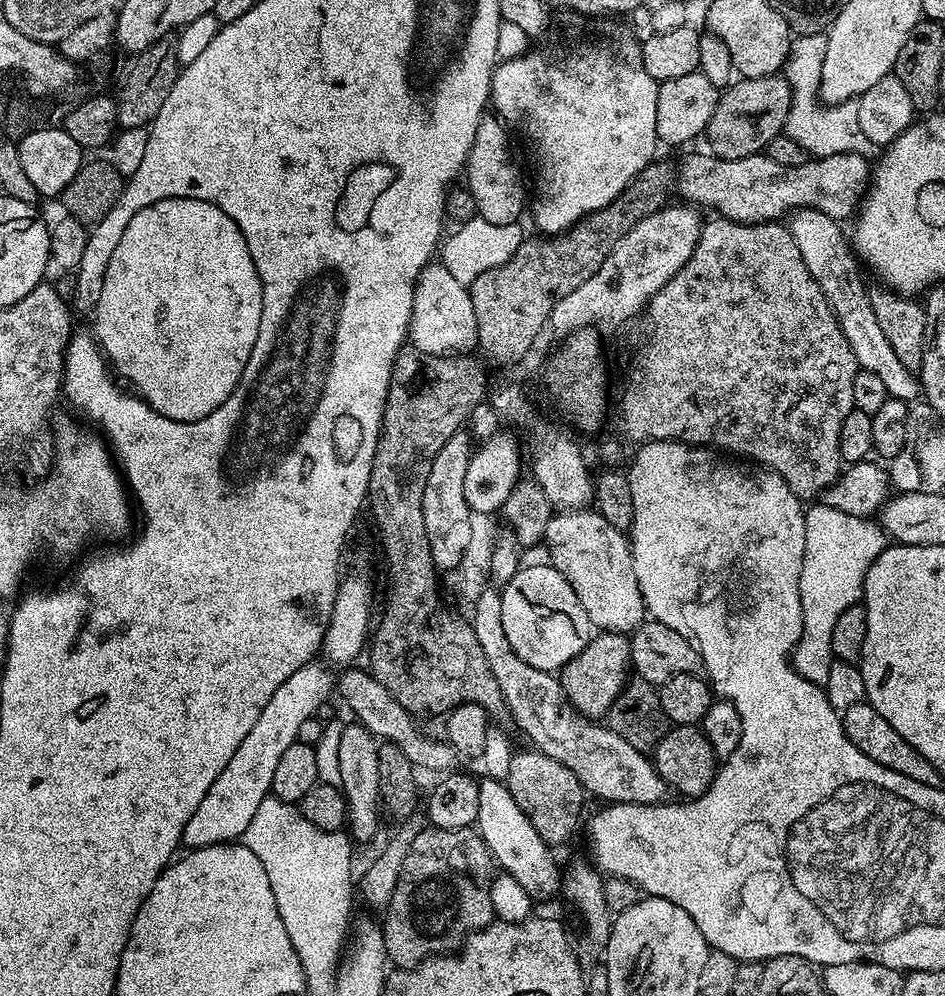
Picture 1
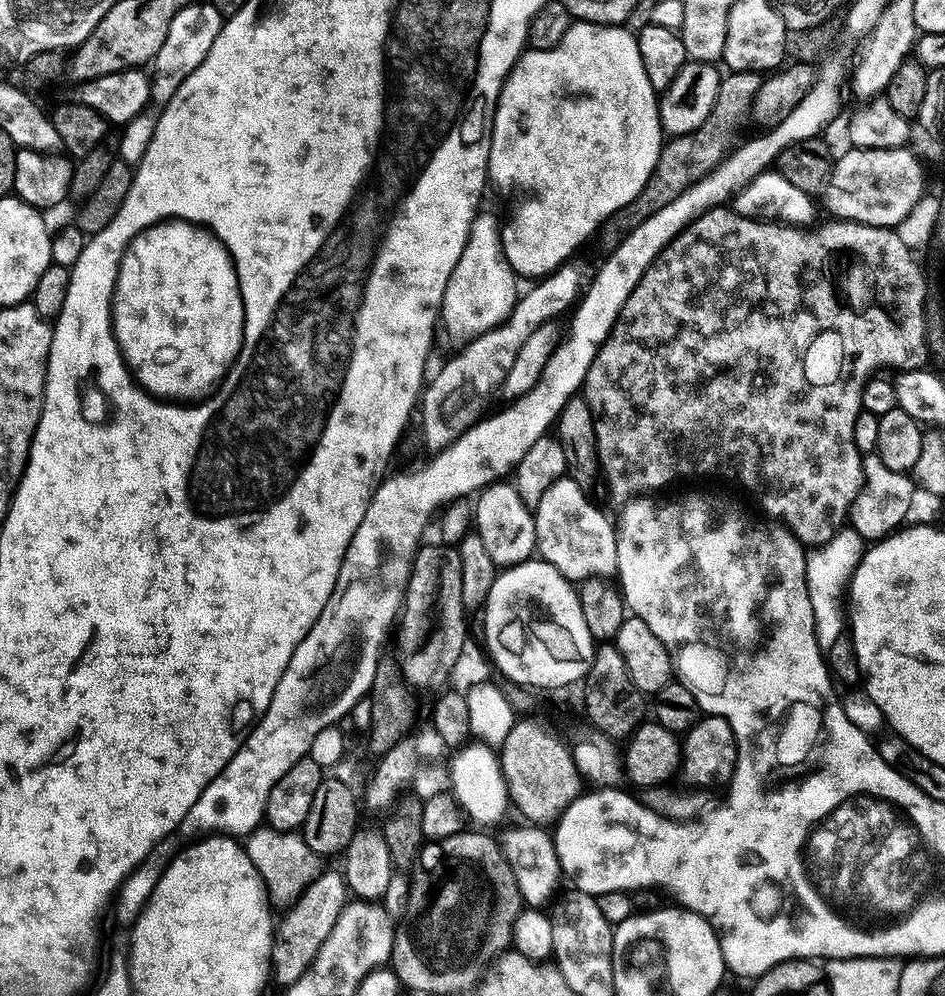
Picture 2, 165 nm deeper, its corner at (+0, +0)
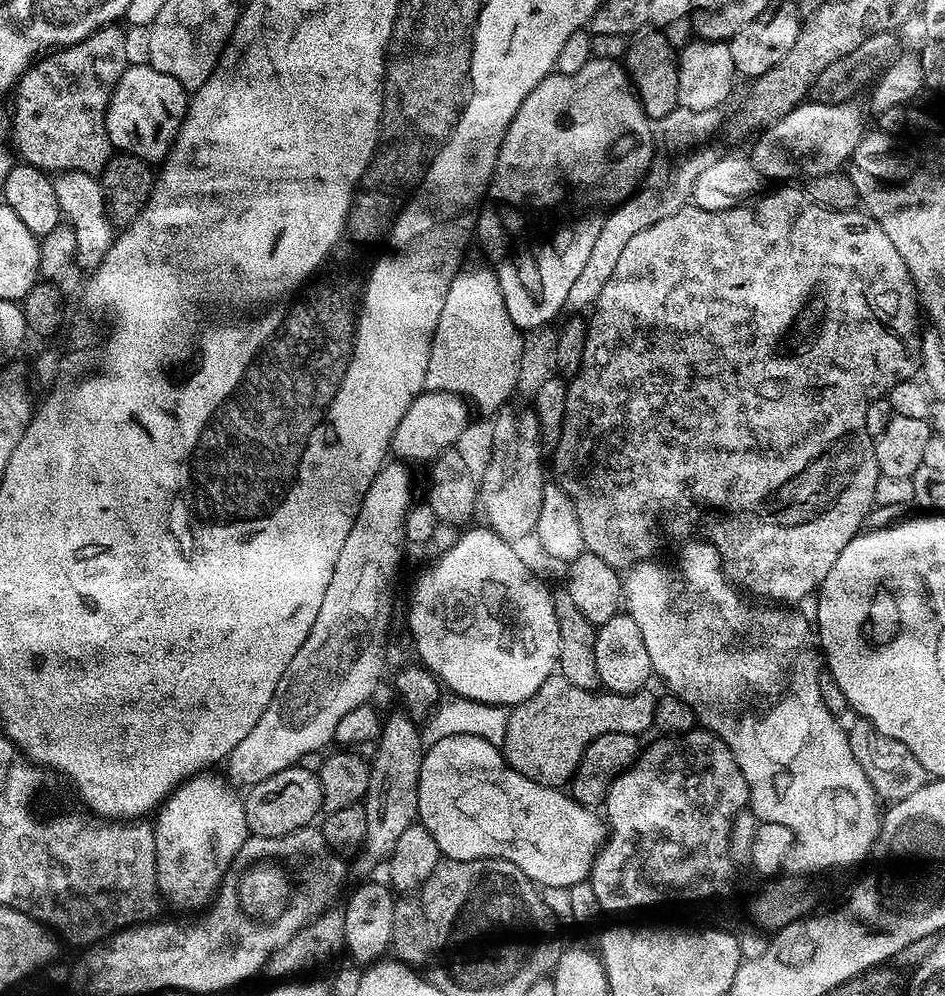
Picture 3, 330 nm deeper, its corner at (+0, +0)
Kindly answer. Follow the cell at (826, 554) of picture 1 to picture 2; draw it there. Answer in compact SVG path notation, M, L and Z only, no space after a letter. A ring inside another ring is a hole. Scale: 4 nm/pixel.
M845 526L834 534L834 538L823 541L807 553L804 565L804 581L810 594L810 606L814 606L814 630L821 649L834 646L846 632L846 622L840 618L840 602L837 597L849 585L852 571L859 564L866 551L866 541L851 526Z

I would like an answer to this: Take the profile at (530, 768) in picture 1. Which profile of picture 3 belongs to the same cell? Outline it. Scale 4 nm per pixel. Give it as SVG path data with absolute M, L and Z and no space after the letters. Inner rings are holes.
M557 670L550 678L546 678L546 682L542 682L542 686L538 686L533 692L527 692L512 704L502 737L506 762L510 762L510 766L514 766L518 774L530 778L530 782L538 782L551 788L575 785L583 777L584 767L587 766L590 754L602 738L602 734L615 728L643 725L643 720L649 719L648 701L649 697L644 692L620 692L603 698L591 696L567 674Z

